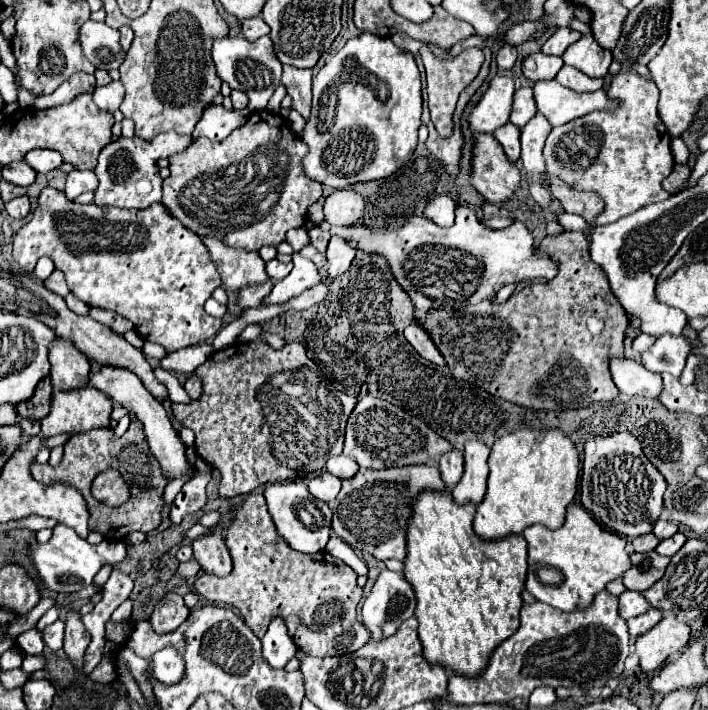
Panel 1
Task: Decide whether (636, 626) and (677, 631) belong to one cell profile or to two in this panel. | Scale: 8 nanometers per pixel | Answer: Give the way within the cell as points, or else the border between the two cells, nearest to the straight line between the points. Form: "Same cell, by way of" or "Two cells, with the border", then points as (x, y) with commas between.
Two cells, with the border (636, 640), (642, 634), (646, 634), (648, 630), (653, 630), (654, 626), (665, 616), (665, 613)

